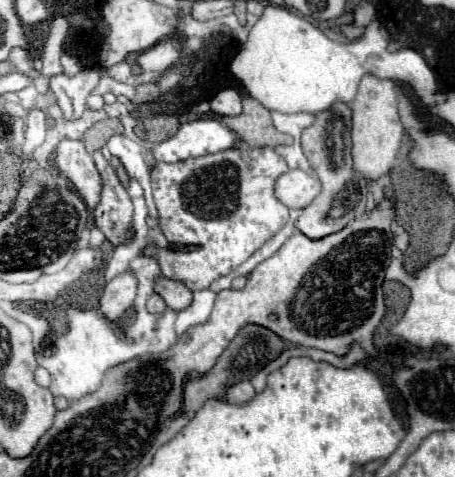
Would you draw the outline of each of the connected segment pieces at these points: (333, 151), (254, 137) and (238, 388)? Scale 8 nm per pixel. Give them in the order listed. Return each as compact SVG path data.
M333 104L327 112L315 114L313 126L303 130L301 144L307 160L311 162L311 168L323 184L323 190L303 210L295 226L309 238L323 238L341 230L353 218L361 218L365 214L367 182L351 168L351 108L347 104Z
M251 96L243 98L243 112L239 116L225 116L221 118L221 122L227 124L227 128L231 128L233 132L239 132L239 140L243 140L251 148L275 148L279 144L291 142L291 136L275 130L269 110Z
M241 380L239 384L231 384L225 388L225 400L229 404L243 404L243 402L251 400L253 396L255 396L255 390L249 384L249 380Z

